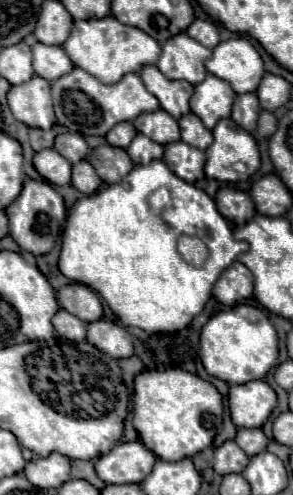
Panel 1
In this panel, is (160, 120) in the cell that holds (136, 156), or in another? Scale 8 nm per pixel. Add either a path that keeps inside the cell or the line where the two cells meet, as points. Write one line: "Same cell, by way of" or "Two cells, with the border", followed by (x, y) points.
Two cells, with the border (138, 133), (144, 134), (145, 136), (147, 136), (147, 138), (153, 139), (153, 142), (157, 142), (157, 144), (161, 144), (161, 146), (164, 147)

